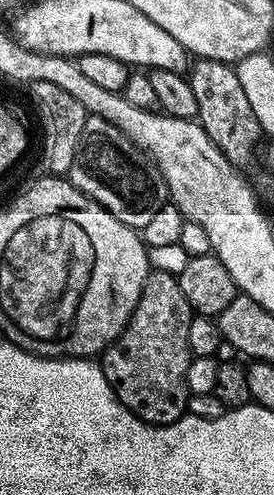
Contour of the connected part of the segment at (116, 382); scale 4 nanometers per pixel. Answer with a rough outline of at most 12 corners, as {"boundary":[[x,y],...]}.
{"boundary":[[148,271],[101,353],[113,394],[146,424],[188,411],[193,313]]}

